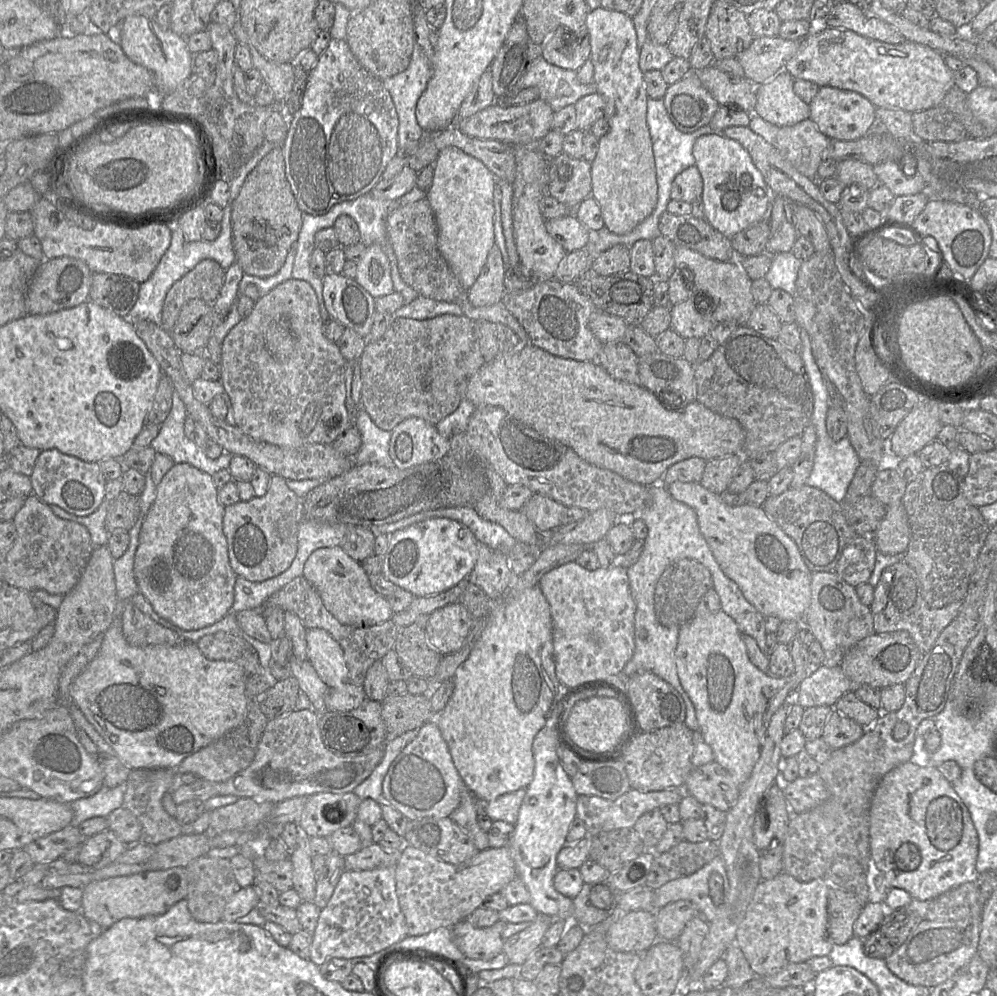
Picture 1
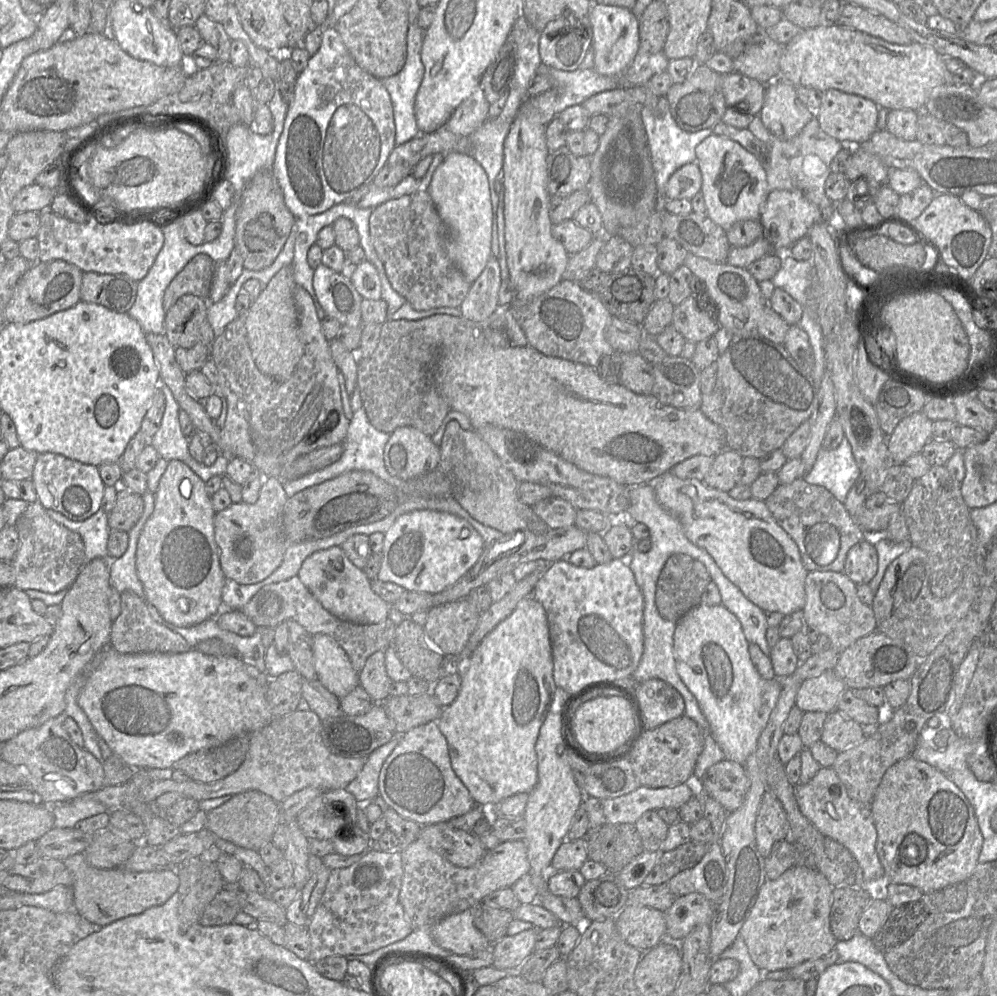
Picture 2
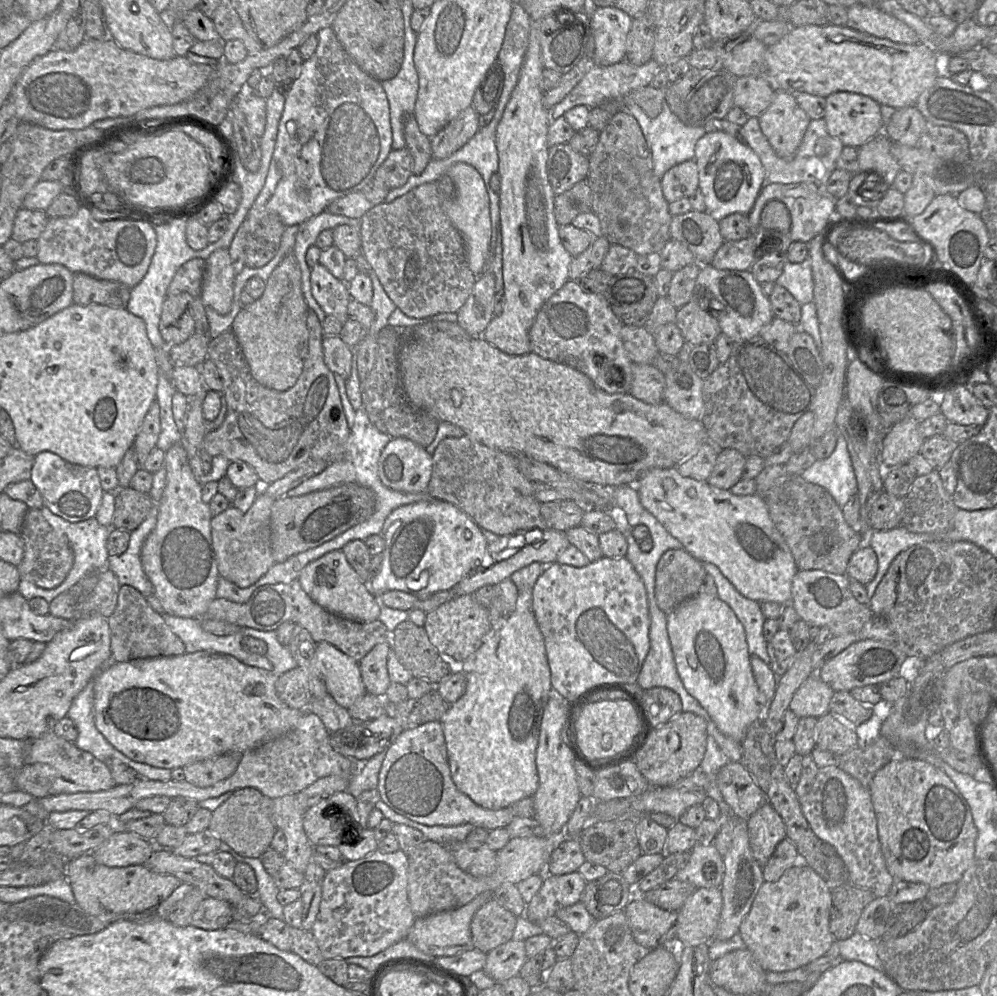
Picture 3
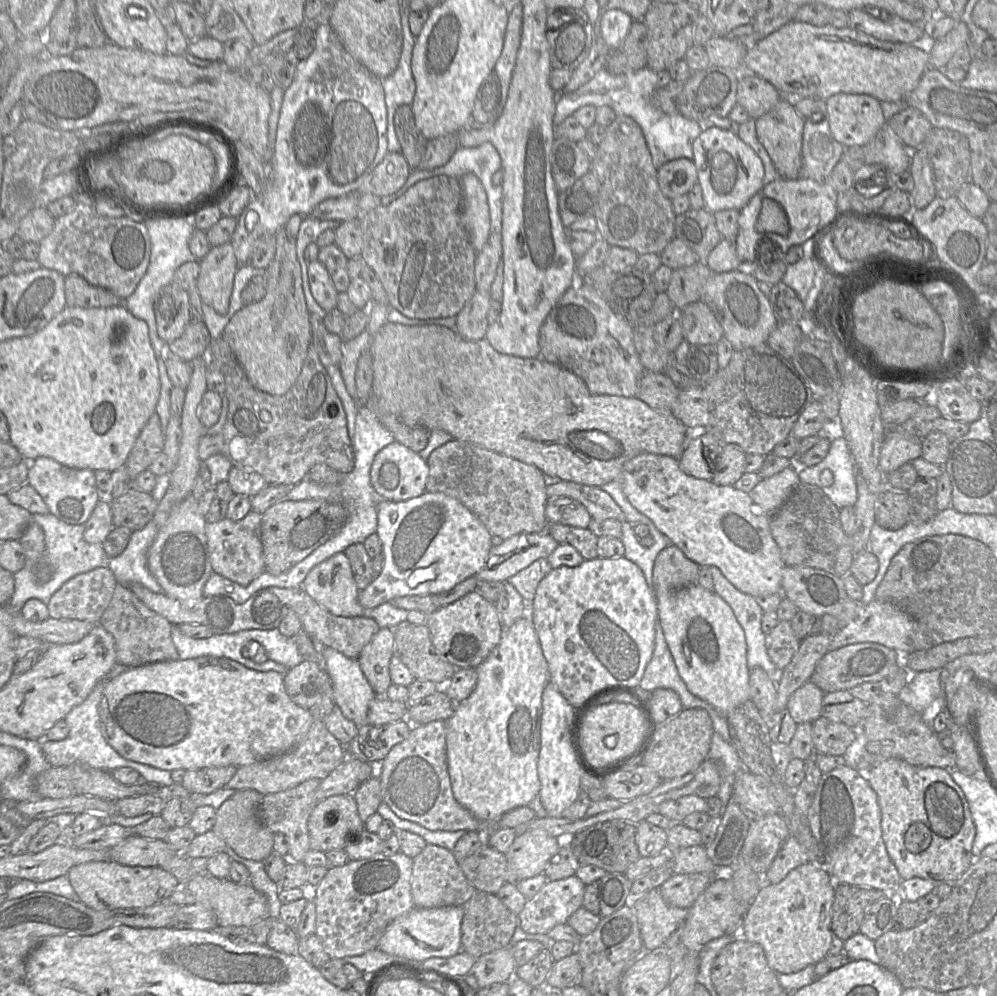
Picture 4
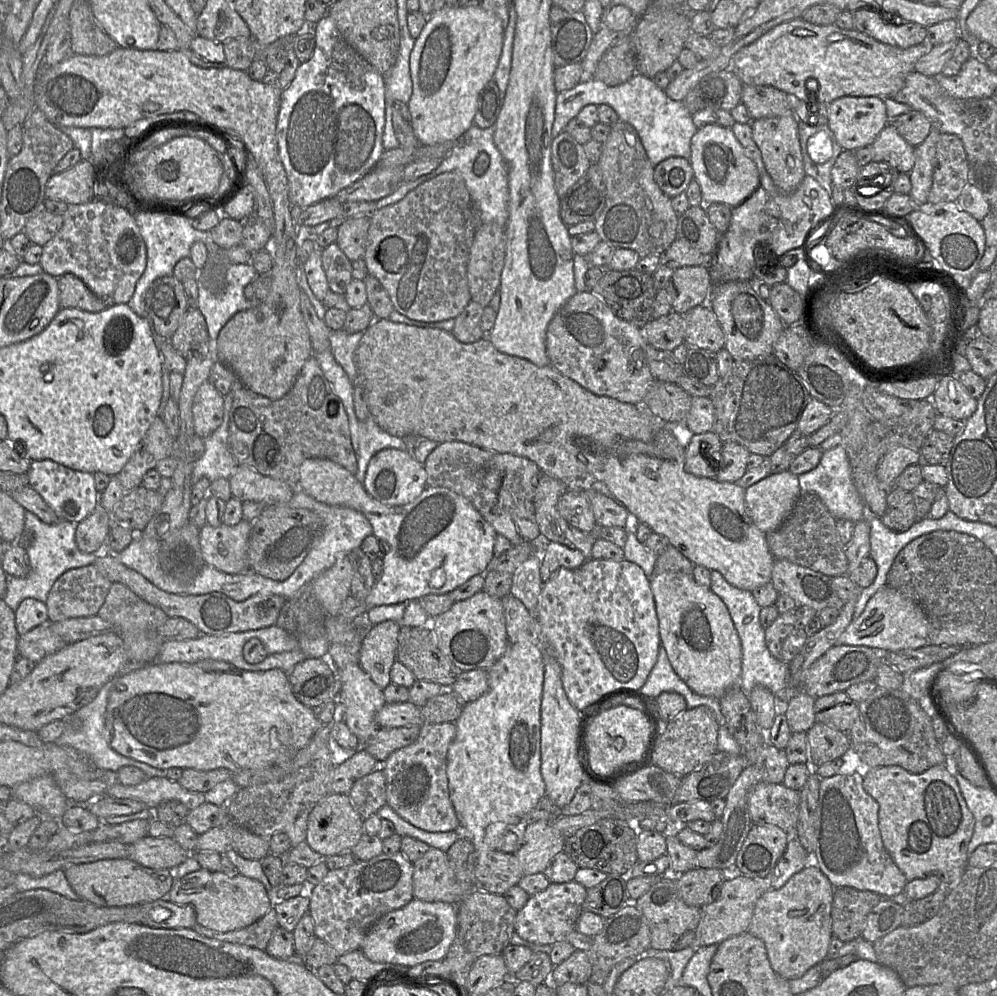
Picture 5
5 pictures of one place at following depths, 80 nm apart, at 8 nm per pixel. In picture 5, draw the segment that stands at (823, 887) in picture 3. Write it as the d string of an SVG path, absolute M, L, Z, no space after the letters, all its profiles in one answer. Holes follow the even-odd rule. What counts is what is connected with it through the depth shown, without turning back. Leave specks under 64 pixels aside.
M811 862L780 889L765 888L757 900L748 932L764 942L772 969L785 980L801 978L814 965L828 958L828 947L832 939L834 890L825 874Z

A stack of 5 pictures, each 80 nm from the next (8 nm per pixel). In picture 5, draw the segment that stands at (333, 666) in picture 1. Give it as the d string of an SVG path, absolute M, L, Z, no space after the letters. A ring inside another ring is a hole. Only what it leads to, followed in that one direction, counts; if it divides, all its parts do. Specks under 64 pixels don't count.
M349 664L338 671L341 682L339 697L345 705L345 723L350 731L358 738L360 746L367 743L379 729L375 716L386 704L383 690L381 690L363 670L360 664Z

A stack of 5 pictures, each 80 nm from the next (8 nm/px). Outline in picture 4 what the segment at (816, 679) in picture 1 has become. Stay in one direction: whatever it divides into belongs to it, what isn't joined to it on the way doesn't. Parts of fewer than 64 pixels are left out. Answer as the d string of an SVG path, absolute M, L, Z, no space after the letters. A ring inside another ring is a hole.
M809 680L790 696L786 710L796 724L813 723L821 716L824 695L825 693Z

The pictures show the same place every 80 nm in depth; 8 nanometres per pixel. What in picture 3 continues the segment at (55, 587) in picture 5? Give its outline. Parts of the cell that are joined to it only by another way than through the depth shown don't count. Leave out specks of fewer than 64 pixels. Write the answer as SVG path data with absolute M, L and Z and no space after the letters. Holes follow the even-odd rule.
M105 568L98 572L98 582L90 594L68 589L50 602L49 614L70 621L98 615L108 618L116 608L120 587L116 575Z

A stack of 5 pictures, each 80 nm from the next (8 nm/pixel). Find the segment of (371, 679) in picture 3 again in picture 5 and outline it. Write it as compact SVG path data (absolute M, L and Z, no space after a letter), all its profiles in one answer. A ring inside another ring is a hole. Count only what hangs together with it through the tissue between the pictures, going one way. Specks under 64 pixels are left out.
M393 620L373 625L363 639L360 648L359 664L381 690L384 690L391 683L390 671L396 661L400 628L401 624Z

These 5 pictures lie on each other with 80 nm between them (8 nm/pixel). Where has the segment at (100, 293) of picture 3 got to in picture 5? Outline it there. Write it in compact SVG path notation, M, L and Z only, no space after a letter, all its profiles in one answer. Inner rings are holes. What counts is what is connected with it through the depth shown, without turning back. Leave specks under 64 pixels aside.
M64 274L57 278L57 283L61 308L78 308L87 312L100 312L109 306L75 275Z

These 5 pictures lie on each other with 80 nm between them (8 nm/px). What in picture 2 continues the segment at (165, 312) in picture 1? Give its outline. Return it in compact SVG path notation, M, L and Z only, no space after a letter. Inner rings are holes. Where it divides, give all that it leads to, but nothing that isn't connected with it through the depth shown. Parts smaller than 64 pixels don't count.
M206 254L194 256L174 277L164 292L165 312L183 295L208 299L215 262Z

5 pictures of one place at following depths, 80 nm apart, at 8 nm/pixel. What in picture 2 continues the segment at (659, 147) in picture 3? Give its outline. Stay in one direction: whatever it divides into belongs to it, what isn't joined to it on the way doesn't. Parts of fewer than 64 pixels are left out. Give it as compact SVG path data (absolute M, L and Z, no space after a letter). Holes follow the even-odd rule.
M665 96L659 97L657 111L652 112L648 107L641 109L641 119L643 121L648 147L650 150L651 161L655 173L657 185L657 210L667 212L665 204L665 187L671 175L685 164L696 161L696 146L706 137L712 134L711 128L706 128L696 132L687 132L681 129L672 117L669 103Z

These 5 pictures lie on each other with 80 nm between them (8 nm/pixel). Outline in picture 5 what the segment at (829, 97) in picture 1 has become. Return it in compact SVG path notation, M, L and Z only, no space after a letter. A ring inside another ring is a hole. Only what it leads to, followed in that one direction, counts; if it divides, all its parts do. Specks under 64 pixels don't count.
M843 96L828 106L828 126L843 150L872 145L889 122L883 98Z

